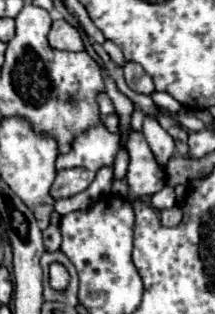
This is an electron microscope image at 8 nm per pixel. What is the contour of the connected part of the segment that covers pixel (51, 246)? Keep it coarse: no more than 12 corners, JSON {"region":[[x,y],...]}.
{"region":[[58,225],[42,231],[44,249],[54,253],[60,249],[62,235]]}

